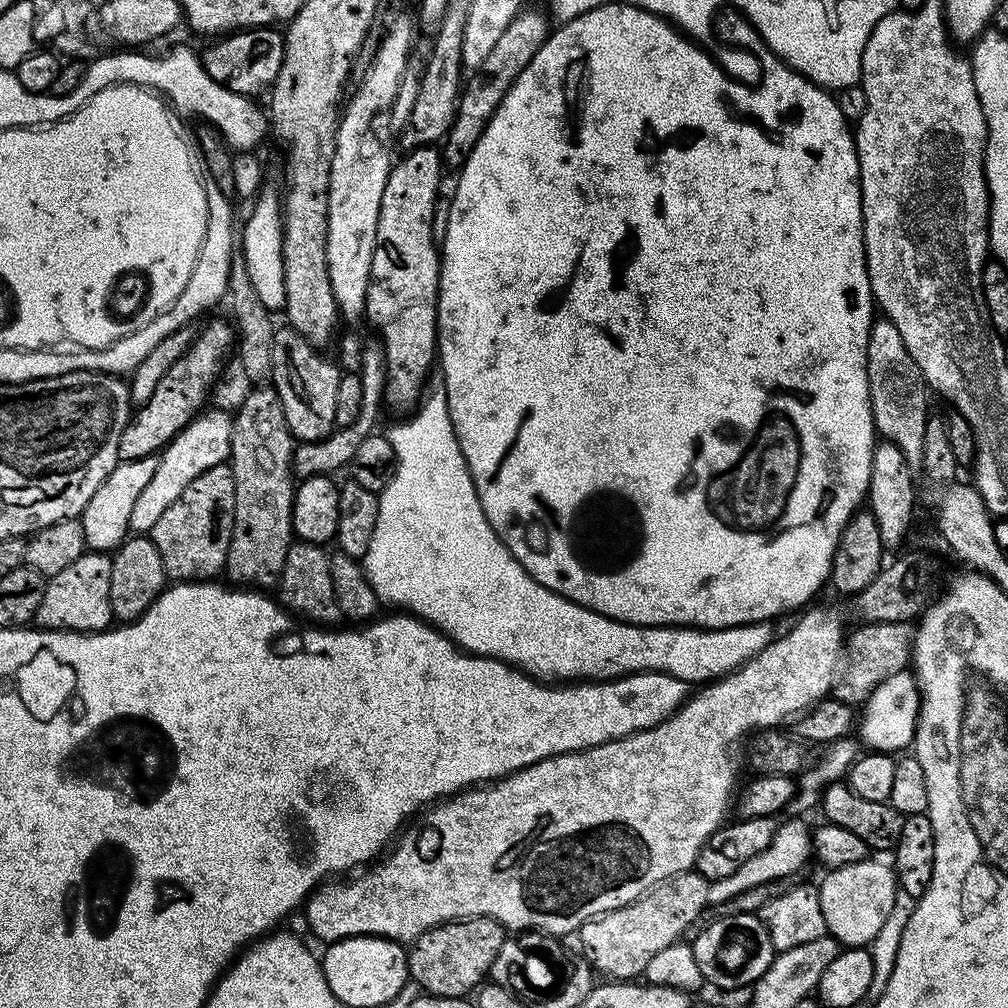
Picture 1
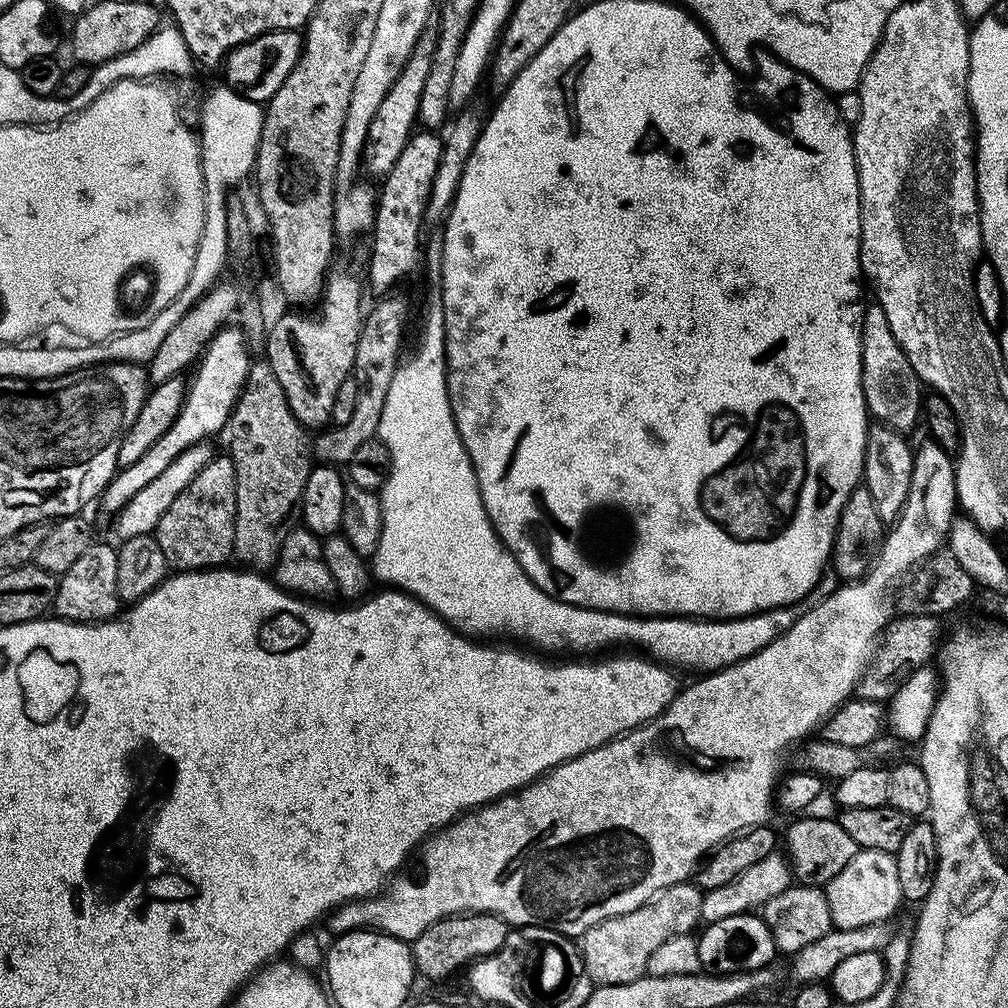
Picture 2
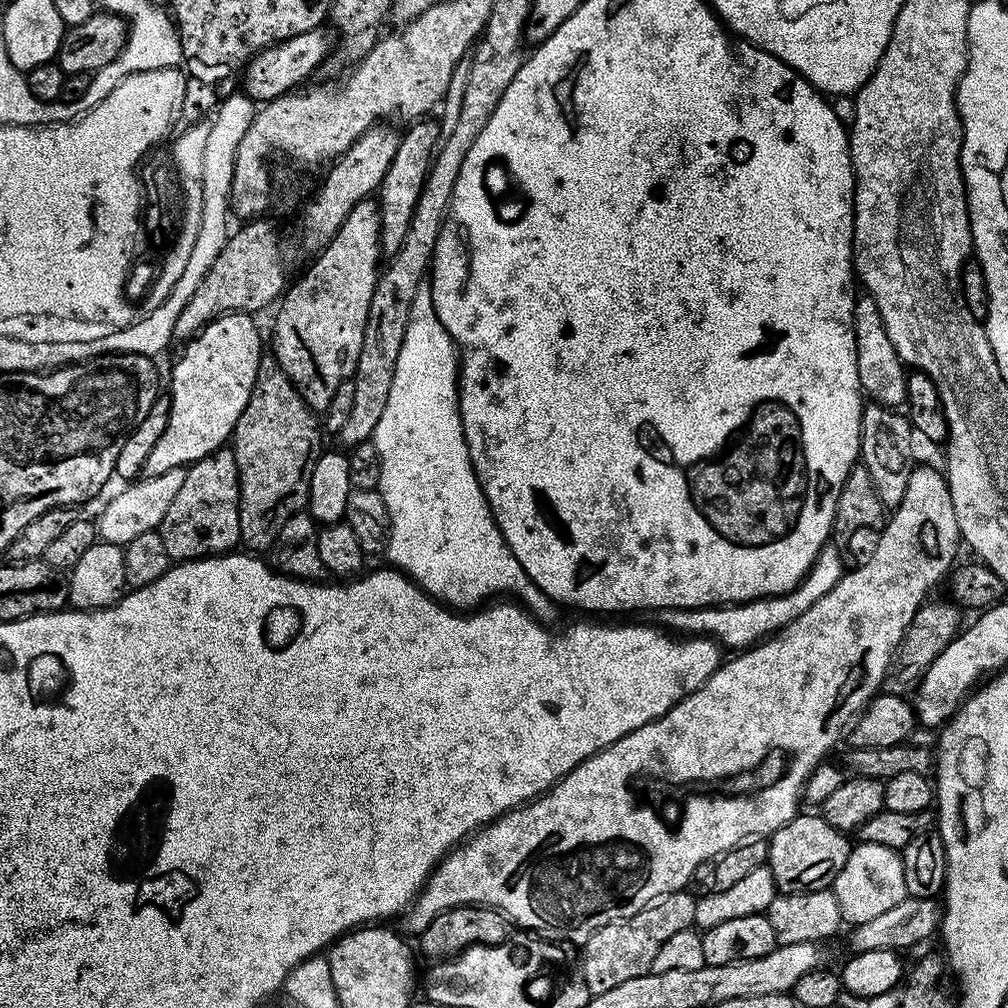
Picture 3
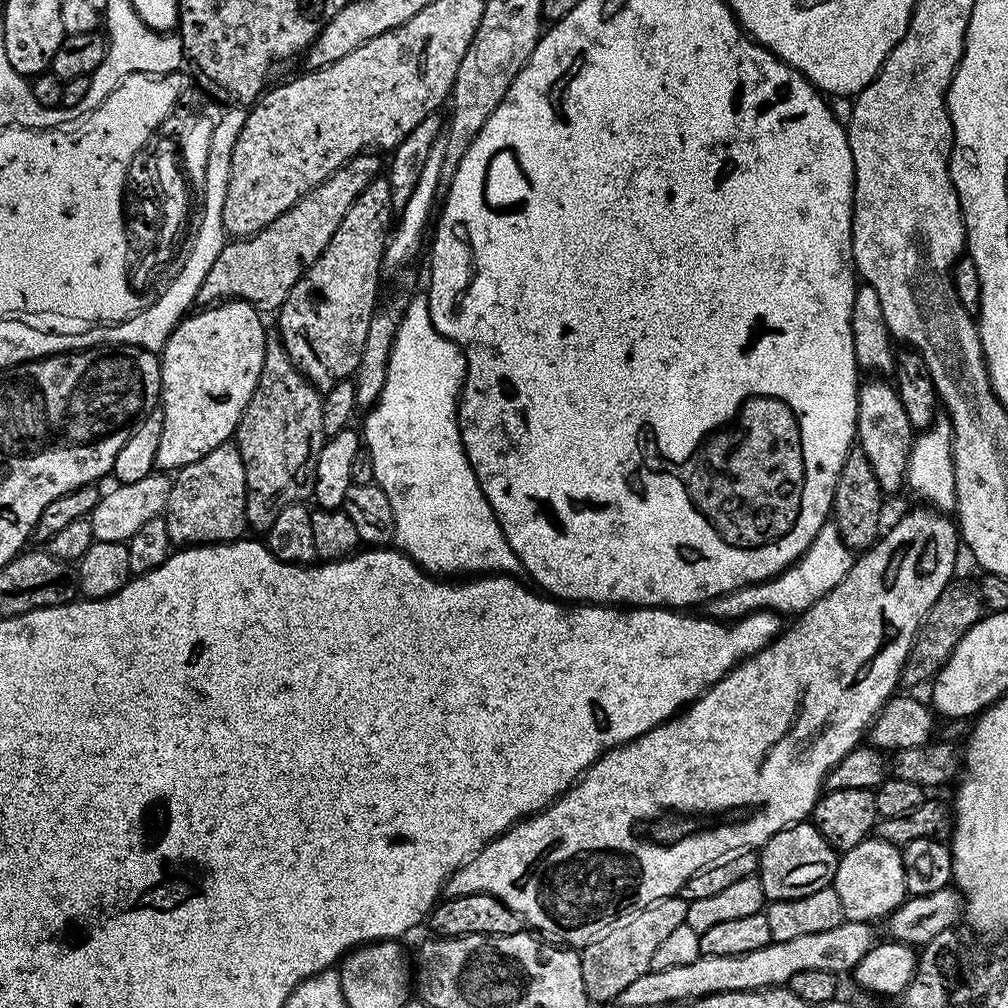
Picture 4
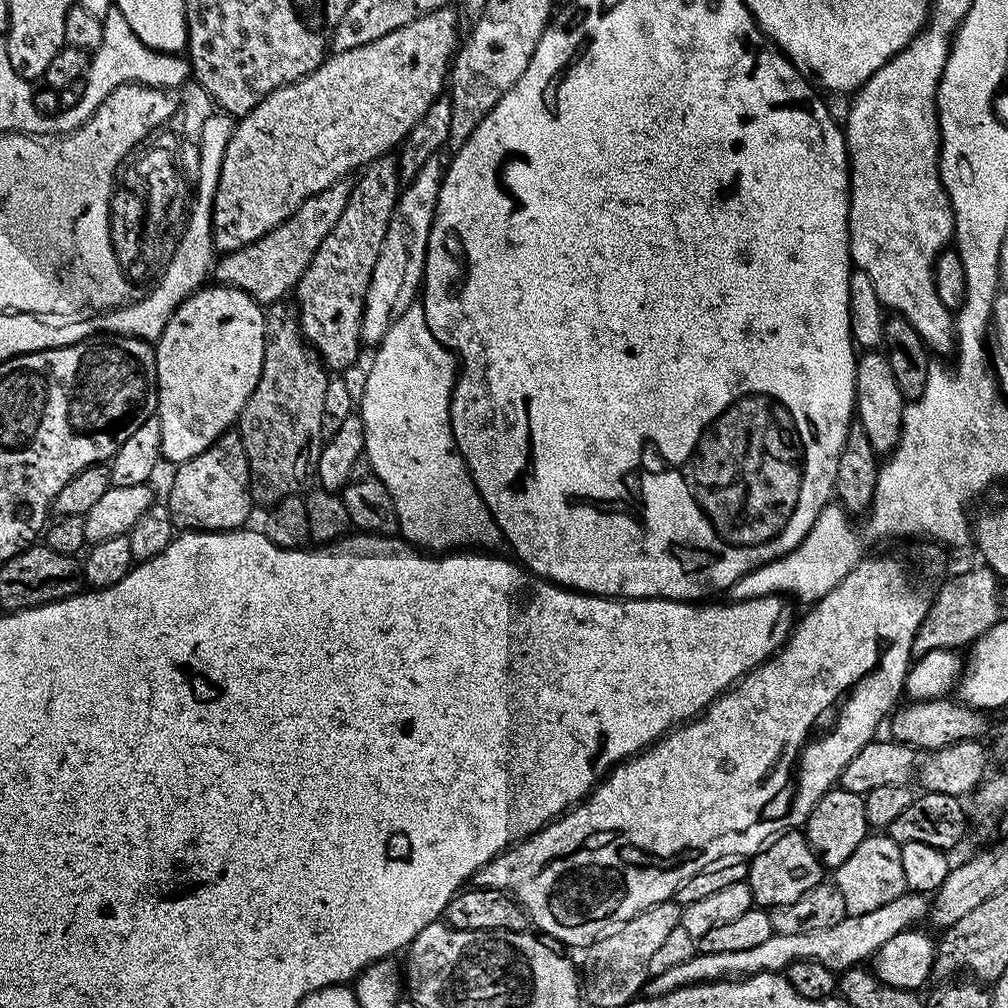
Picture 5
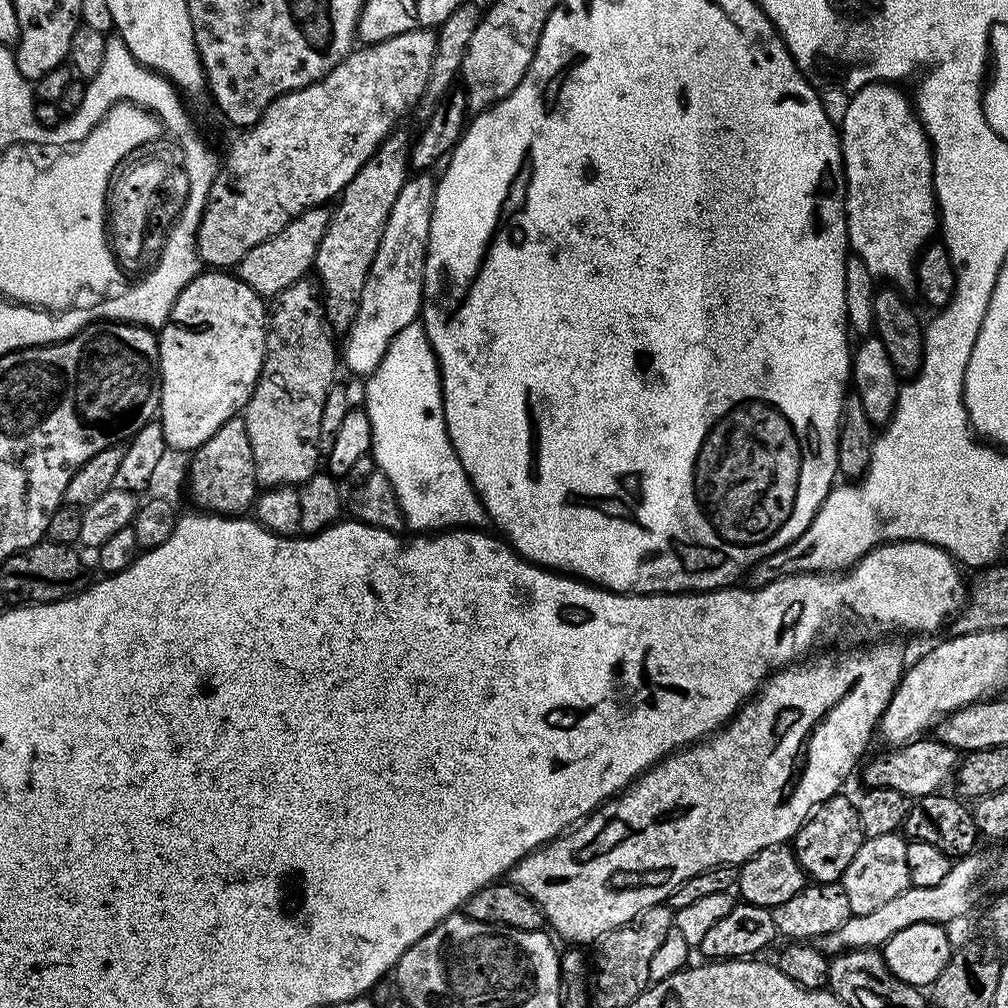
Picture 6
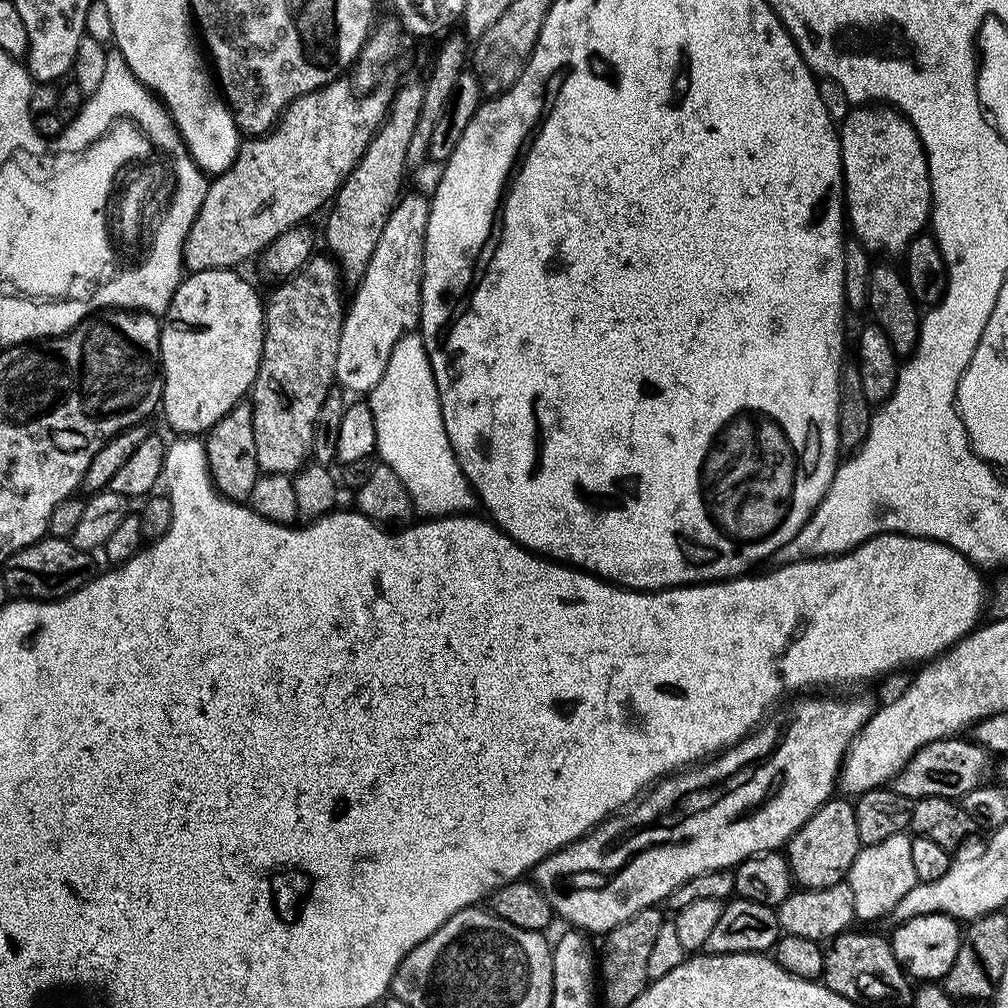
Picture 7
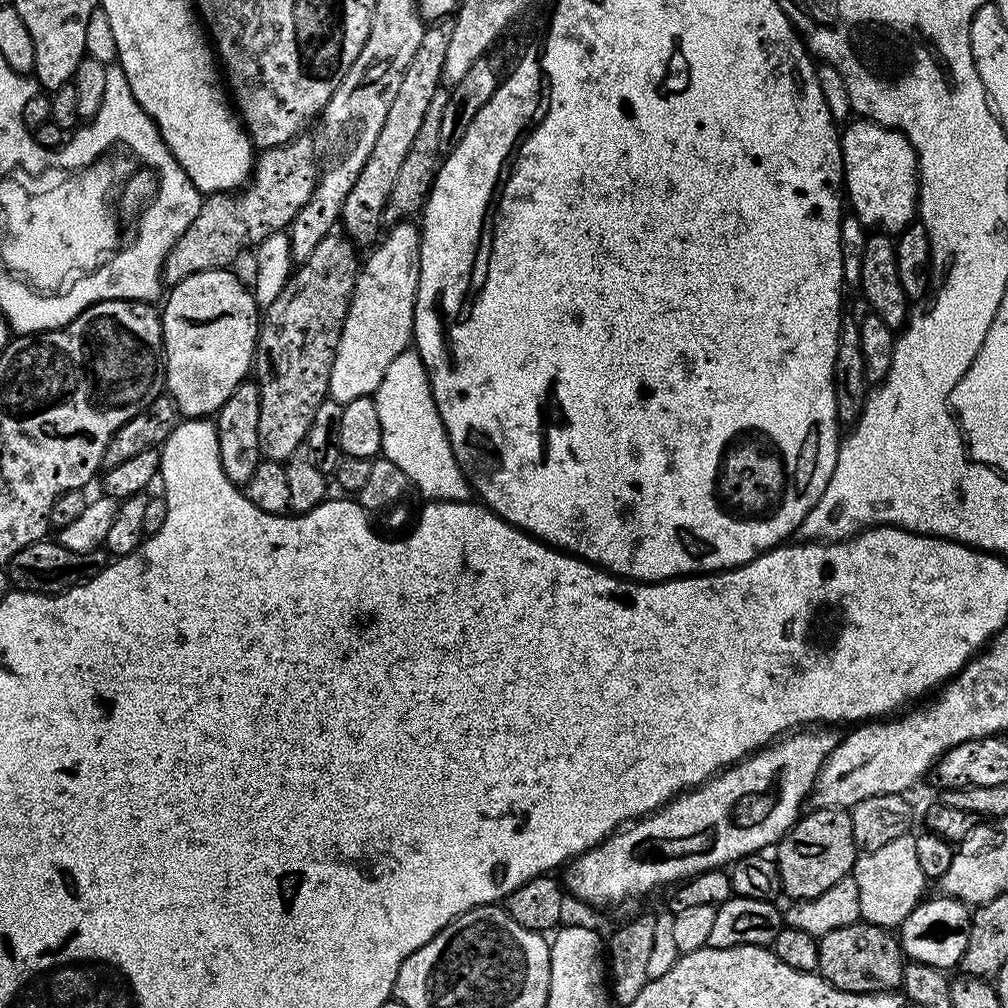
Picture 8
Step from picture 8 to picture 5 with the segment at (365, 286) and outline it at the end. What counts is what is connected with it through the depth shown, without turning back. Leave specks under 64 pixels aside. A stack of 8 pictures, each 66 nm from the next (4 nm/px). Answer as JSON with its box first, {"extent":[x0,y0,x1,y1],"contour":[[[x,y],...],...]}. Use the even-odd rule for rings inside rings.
{"extent":[360,155,446,345],"contour":[[[434,155],[426,161],[415,178],[403,185],[400,197],[396,200],[394,214],[386,226],[386,238],[382,238],[382,251],[378,254],[378,262],[374,262],[370,290],[366,290],[360,331],[360,339],[365,345],[379,345],[392,323],[402,318],[402,313],[409,306],[417,303],[424,282],[424,263],[430,230],[436,217],[440,182],[446,171],[445,165],[440,165],[440,159],[439,155]]]}

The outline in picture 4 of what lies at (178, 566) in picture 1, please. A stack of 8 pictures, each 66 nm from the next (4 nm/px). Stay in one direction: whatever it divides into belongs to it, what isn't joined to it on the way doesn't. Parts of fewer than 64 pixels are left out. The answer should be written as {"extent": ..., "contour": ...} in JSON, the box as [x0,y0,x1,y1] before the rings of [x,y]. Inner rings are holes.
{"extent":[163,443,248,546],"contour":[[[235,443],[219,444],[210,450],[210,454],[202,454],[198,462],[190,462],[179,469],[172,480],[172,488],[168,492],[168,501],[163,510],[166,530],[170,530],[170,538],[176,546],[195,546],[198,544],[228,544],[231,540],[239,540],[245,535],[248,519],[246,518],[246,466],[242,466],[242,454]]]}

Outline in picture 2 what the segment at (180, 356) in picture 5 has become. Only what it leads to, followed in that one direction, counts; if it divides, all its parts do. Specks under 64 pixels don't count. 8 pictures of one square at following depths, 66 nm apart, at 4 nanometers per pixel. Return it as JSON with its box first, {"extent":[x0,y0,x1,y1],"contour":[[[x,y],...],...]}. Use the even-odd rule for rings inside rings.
{"extent":[102,326,248,514],"contour":[[[225,326],[217,332],[191,373],[192,384],[190,380],[184,393],[184,406],[170,430],[166,430],[166,434],[162,434],[162,438],[158,438],[158,442],[154,442],[154,446],[150,446],[150,450],[146,450],[146,454],[142,454],[142,458],[134,462],[134,466],[120,468],[104,488],[102,501],[104,500],[104,508],[109,514],[120,512],[122,506],[126,506],[126,502],[130,502],[130,498],[134,498],[134,494],[138,494],[142,486],[154,482],[154,478],[158,478],[158,474],[162,474],[162,470],[166,470],[166,466],[170,466],[170,462],[178,458],[178,454],[182,454],[190,446],[207,441],[207,436],[212,436],[215,432],[225,431],[248,377],[248,358],[248,344],[239,327]]]}

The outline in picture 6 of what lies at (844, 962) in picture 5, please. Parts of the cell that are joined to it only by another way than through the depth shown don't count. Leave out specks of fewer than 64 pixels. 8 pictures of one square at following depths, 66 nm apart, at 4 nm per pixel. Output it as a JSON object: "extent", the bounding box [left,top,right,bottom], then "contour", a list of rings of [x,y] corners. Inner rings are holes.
{"extent":[818,854,980,954],"contour":[[[976,854],[959,857],[953,863],[950,874],[938,882],[938,886],[909,886],[897,894],[895,898],[877,906],[867,914],[858,914],[842,922],[838,930],[830,930],[825,936],[818,940],[820,951],[825,954],[837,954],[848,951],[856,951],[859,948],[883,949],[884,943],[898,930],[906,930],[906,926],[915,924],[942,924],[951,925],[951,920],[964,916],[972,908],[972,891],[976,888],[976,878],[980,874],[980,860]]]}

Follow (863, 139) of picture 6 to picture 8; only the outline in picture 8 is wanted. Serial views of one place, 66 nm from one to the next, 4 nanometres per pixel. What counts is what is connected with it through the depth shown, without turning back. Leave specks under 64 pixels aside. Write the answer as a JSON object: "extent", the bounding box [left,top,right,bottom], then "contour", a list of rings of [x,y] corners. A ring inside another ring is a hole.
{"extent":[840,118,920,234],"contour":[[[856,118],[848,126],[840,132],[840,149],[851,215],[857,216],[865,229],[899,234],[918,216],[920,162],[914,146],[910,146],[903,132],[875,124],[873,120]]]}

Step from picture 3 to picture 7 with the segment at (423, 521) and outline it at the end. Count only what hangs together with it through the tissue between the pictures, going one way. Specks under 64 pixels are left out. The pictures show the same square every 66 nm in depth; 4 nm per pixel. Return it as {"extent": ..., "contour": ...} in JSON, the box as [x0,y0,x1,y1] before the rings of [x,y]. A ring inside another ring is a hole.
{"extent":[366,331,478,518],"contour":[[[419,331],[407,332],[396,343],[382,378],[373,386],[366,402],[374,414],[379,459],[402,478],[402,486],[406,486],[410,494],[413,509],[417,513],[424,512],[420,514],[428,518],[471,513],[475,509],[472,507],[478,504],[476,492],[466,474],[462,474],[450,438],[446,438],[430,358]]]}

